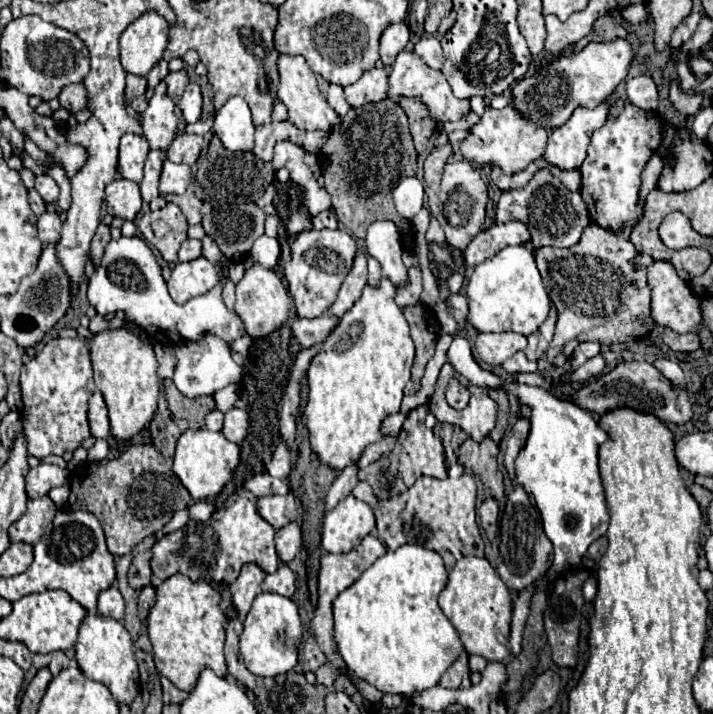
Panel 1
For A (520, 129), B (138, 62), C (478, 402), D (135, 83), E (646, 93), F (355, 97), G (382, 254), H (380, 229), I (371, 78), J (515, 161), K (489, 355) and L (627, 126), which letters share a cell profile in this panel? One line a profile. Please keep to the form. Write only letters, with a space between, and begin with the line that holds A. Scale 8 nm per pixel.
A J
B
C
D
E
F I
G H
K
L

